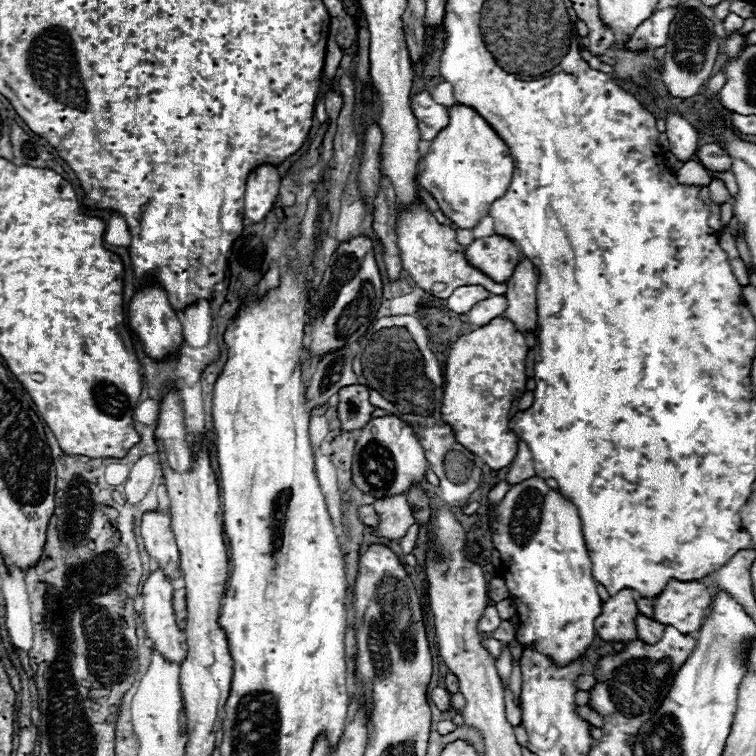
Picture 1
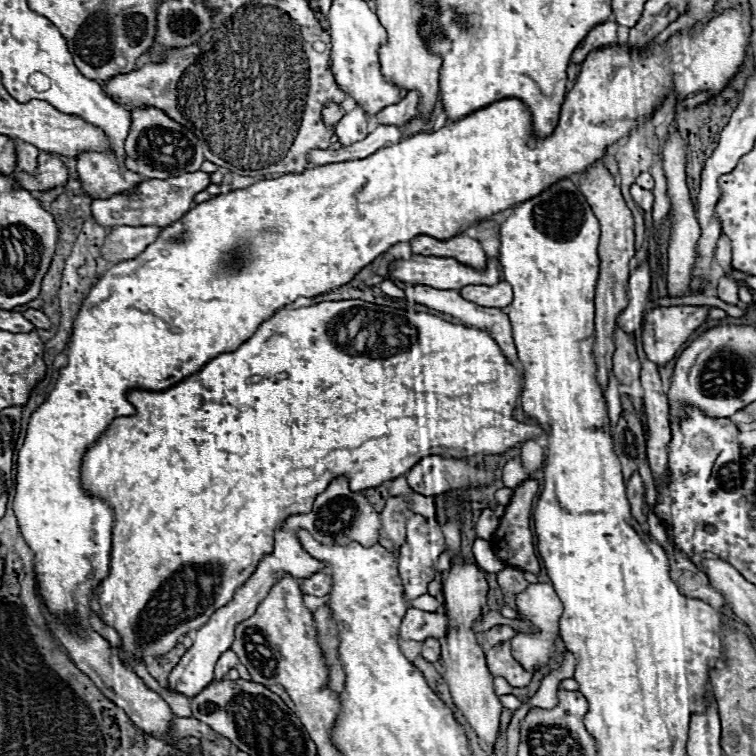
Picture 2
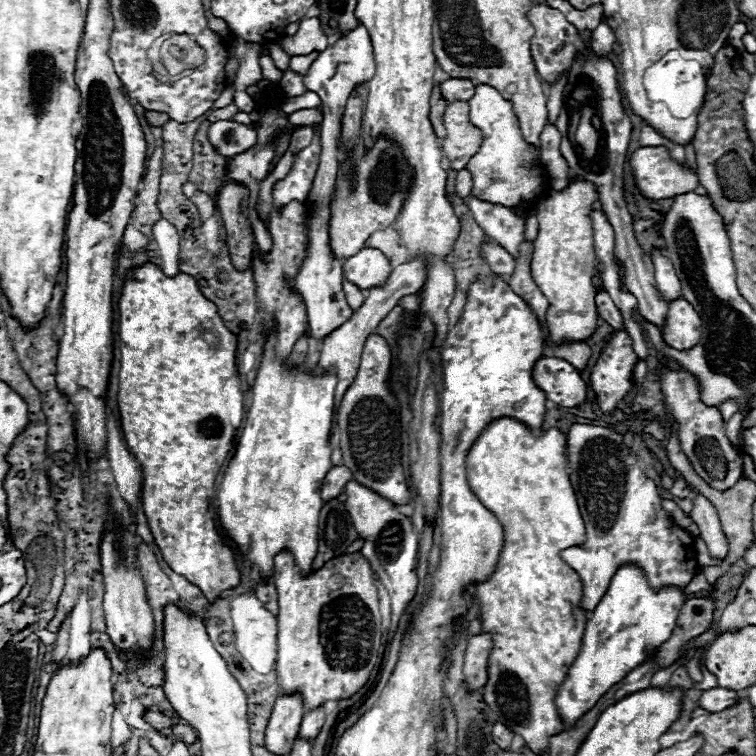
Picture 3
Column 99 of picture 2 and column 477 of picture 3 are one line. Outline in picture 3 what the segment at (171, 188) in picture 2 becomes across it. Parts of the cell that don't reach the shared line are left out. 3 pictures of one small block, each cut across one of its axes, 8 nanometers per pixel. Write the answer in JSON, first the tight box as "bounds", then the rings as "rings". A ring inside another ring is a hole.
{"bounds":[468,198,524,258],"rings":[[[468,198],[468,206],[478,226],[516,258],[518,246],[524,240],[524,218],[516,216],[506,206],[482,202],[478,198]]]}

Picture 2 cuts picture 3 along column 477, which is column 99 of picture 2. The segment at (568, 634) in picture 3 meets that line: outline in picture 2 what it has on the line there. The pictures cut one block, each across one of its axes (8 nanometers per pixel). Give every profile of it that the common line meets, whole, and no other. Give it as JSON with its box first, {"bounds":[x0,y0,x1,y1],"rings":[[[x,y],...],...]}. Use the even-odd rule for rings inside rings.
{"bounds":[82,300,544,664],"rings":[[[338,300],[338,302],[318,302],[314,306],[302,306],[302,308],[296,308],[296,310],[286,310],[286,308],[280,308],[278,312],[274,312],[272,318],[268,318],[266,322],[262,322],[258,326],[258,330],[240,344],[238,350],[234,352],[224,352],[224,354],[218,354],[216,358],[212,358],[208,362],[208,366],[204,366],[202,370],[198,370],[196,374],[188,376],[186,382],[182,384],[176,384],[168,390],[160,390],[160,392],[150,392],[150,390],[142,390],[142,388],[132,388],[128,390],[126,398],[128,402],[136,408],[136,412],[132,416],[120,416],[116,418],[108,430],[102,434],[102,438],[98,440],[98,444],[94,444],[86,456],[84,456],[84,464],[82,464],[82,486],[90,492],[90,494],[96,494],[100,496],[102,500],[110,502],[110,506],[114,508],[114,514],[116,514],[116,524],[114,524],[114,532],[112,532],[112,554],[110,554],[110,574],[108,578],[104,578],[100,582],[100,586],[94,590],[94,594],[98,596],[98,602],[100,602],[100,616],[102,616],[102,622],[104,624],[110,624],[122,638],[122,652],[118,650],[118,656],[122,658],[122,662],[126,664],[126,654],[132,654],[136,660],[142,660],[144,656],[160,656],[160,654],[166,654],[170,652],[182,634],[186,634],[188,630],[198,630],[200,626],[204,626],[210,616],[226,606],[236,588],[240,588],[244,584],[244,580],[254,572],[254,568],[258,566],[260,558],[264,554],[270,554],[272,552],[272,546],[274,546],[274,530],[278,526],[282,526],[282,522],[290,516],[290,514],[306,514],[312,510],[312,502],[314,498],[324,492],[328,488],[328,484],[338,478],[338,476],[348,476],[350,480],[350,490],[352,492],[360,492],[360,490],[366,490],[366,488],[372,488],[372,486],[380,486],[382,482],[386,480],[392,480],[396,476],[402,476],[406,474],[416,462],[420,462],[422,458],[426,456],[432,456],[432,454],[440,454],[440,456],[452,456],[452,458],[466,458],[466,456],[474,456],[474,454],[504,454],[508,448],[524,442],[524,440],[530,440],[530,438],[536,438],[540,436],[544,430],[536,424],[536,422],[518,422],[514,420],[512,416],[512,410],[516,408],[516,398],[520,396],[522,392],[522,384],[524,384],[524,378],[520,376],[520,372],[506,362],[506,358],[502,356],[498,344],[488,336],[488,332],[484,330],[476,330],[476,328],[466,328],[466,326],[460,326],[460,324],[450,324],[446,320],[440,320],[432,314],[422,314],[422,312],[406,312],[406,310],[396,310],[396,308],[388,308],[388,306],[378,306],[378,304],[370,304],[370,302],[364,302],[364,300]]]}

